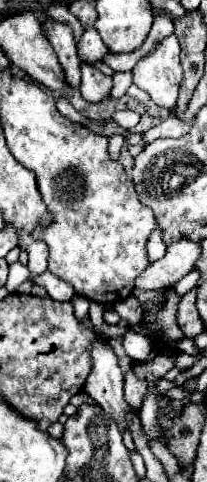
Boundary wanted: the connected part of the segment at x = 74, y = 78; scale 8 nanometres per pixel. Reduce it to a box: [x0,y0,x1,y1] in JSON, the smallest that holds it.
[42,17,82,89]

